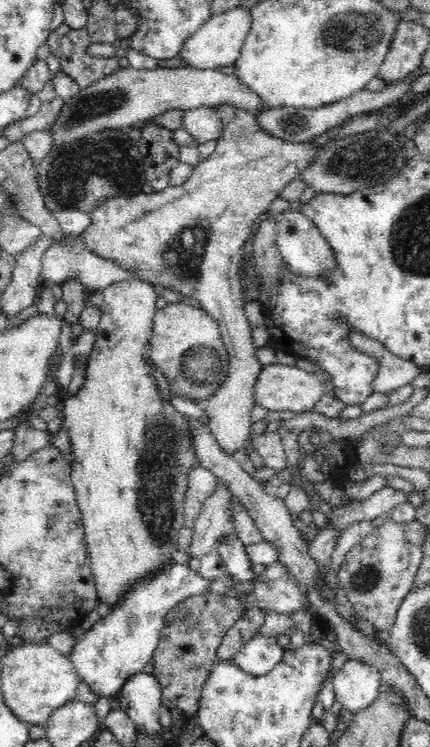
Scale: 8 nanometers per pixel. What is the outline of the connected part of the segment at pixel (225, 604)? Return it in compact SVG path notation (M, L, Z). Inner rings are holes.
M218 593L198 594L185 599L165 616L152 660L152 674L161 686L161 705L192 719L199 710L201 692L213 668L223 636L248 609L238 597Z

